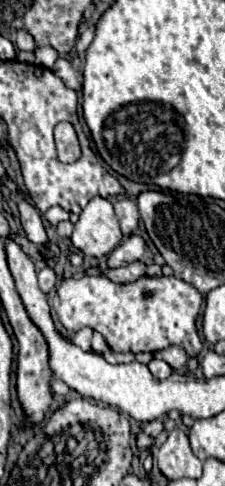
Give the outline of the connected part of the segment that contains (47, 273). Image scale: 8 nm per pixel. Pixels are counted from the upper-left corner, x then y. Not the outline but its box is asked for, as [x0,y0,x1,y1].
[38,267,56,293]

